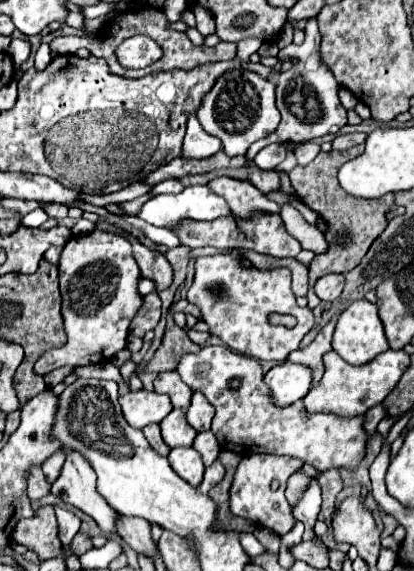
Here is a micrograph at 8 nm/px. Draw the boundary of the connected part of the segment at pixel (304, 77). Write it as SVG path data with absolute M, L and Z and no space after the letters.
M308 19L304 27L304 35L306 37L302 45L292 45L286 49L286 55L292 57L292 69L288 69L286 73L280 73L272 81L276 87L276 107L282 113L282 123L278 125L276 131L256 141L248 149L246 153L248 161L266 145L272 145L278 141L292 141L292 143L312 141L328 133L338 133L348 123L346 109L340 105L340 99L338 99L340 85L336 83L332 71L324 65L320 57L320 31L318 31L316 19Z

